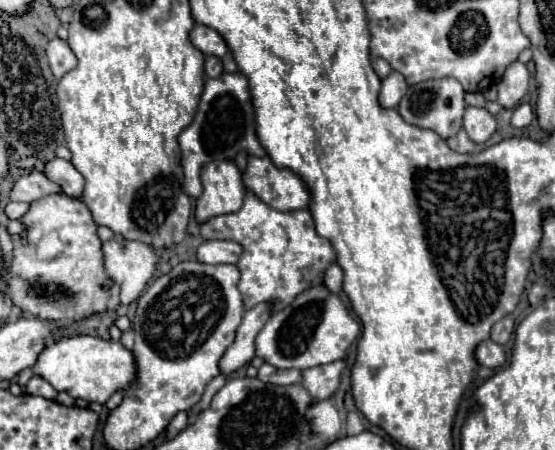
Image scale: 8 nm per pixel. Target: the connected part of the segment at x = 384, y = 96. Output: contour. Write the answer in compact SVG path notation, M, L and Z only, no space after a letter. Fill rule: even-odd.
M391 71L383 81L381 81L381 91L379 91L379 103L381 107L397 107L401 97L407 91L405 77L397 71Z

